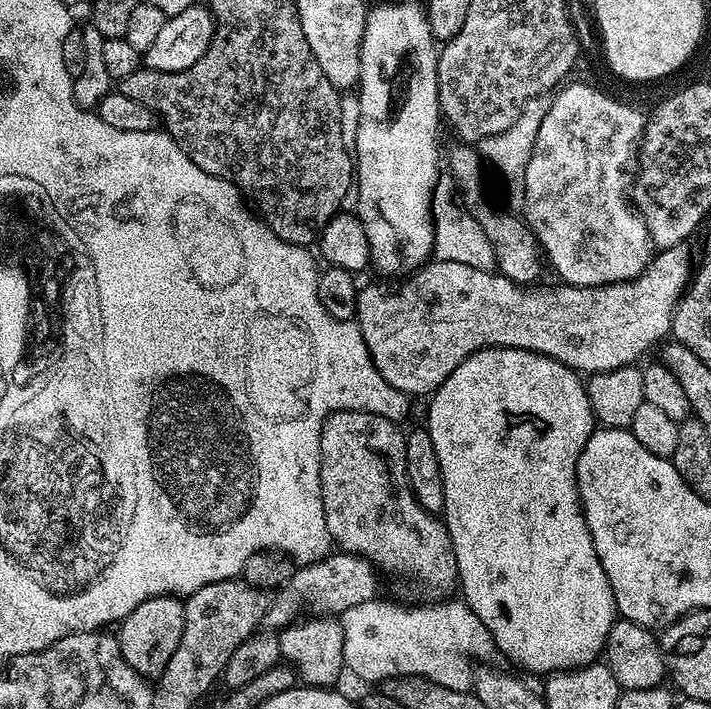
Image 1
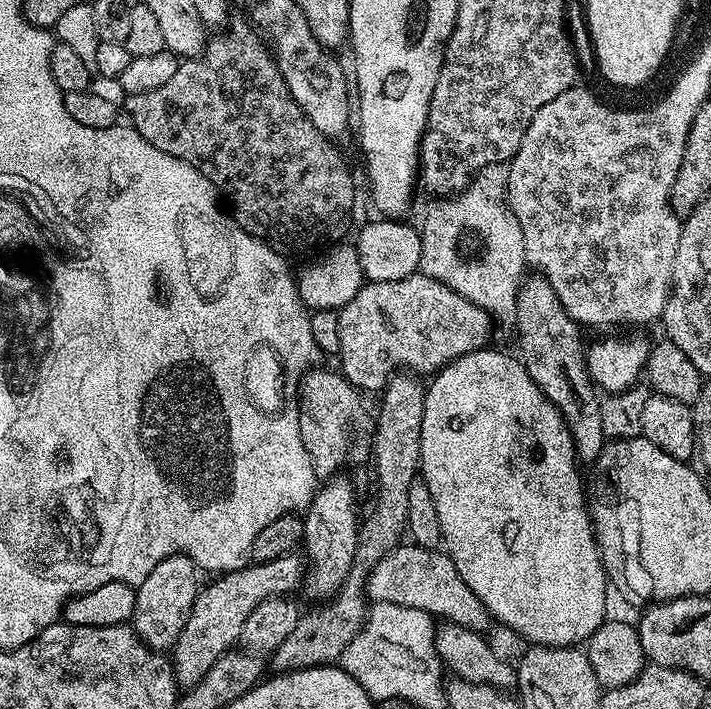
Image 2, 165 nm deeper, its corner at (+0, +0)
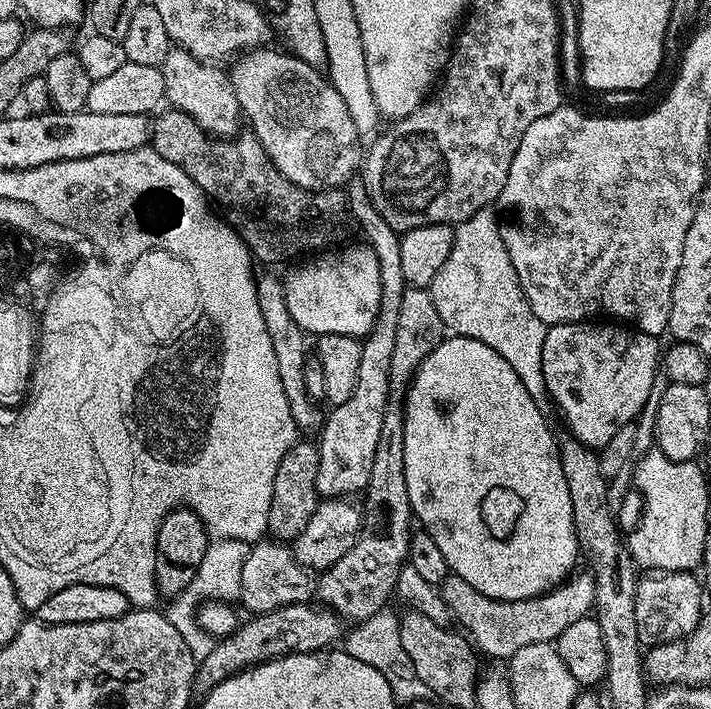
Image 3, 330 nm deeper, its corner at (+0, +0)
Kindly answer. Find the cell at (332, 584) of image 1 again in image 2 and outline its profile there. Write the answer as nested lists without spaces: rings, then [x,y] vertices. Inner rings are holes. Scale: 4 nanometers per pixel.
[[[411,542],[393,548],[380,559],[378,566],[374,566],[368,576],[366,595],[369,601],[377,605],[397,604],[417,608],[428,612],[433,618],[469,628],[472,632],[487,633],[490,625],[486,606],[478,594],[474,594],[474,590],[462,582],[462,574],[458,574],[452,559],[443,551],[420,548]]]

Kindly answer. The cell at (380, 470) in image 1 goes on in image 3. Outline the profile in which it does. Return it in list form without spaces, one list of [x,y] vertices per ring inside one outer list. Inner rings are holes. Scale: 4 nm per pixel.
[[[260,276],[256,282],[258,306],[262,310],[262,322],[266,322],[266,334],[270,334],[270,346],[274,346],[274,358],[278,358],[278,378],[282,378],[282,390],[286,390],[286,402],[290,402],[290,414],[294,414],[297,429],[304,434],[312,434],[321,427],[322,411],[317,401],[306,390],[304,381],[304,339],[303,328],[290,318],[290,310],[286,310],[286,294],[283,279],[276,276]],[[313,431],[313,432],[312,432]],[[312,432],[312,433],[308,433]]]

